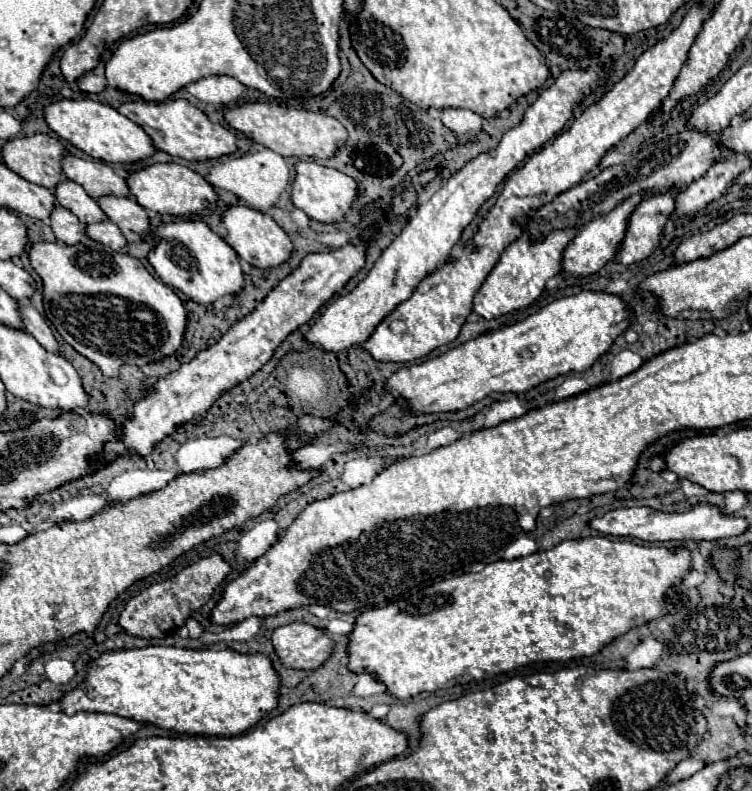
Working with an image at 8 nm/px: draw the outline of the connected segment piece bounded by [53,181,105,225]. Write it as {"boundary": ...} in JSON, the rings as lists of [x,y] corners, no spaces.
{"boundary":[[[63,181],[59,185],[53,187],[53,195],[59,201],[61,207],[69,209],[73,215],[79,217],[81,223],[95,223],[95,221],[103,221],[105,213],[99,209],[97,201],[91,199],[85,189],[73,181]]]}

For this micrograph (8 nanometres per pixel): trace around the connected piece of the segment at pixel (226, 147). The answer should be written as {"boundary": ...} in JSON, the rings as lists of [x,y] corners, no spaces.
{"boundary":[[[173,99],[173,101],[125,101],[117,107],[117,111],[125,117],[129,117],[133,123],[137,123],[155,143],[157,149],[167,151],[175,157],[183,157],[189,161],[201,161],[201,159],[217,159],[229,153],[237,151],[237,135],[229,129],[221,127],[219,123],[213,123],[207,119],[203,111],[199,111],[195,105],[191,105],[187,99]]]}

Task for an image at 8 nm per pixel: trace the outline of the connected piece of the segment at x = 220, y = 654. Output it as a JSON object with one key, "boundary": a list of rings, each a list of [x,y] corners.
{"boundary":[[[145,647],[105,651],[87,665],[83,685],[67,691],[59,703],[61,711],[73,715],[77,711],[113,713],[137,723],[151,723],[179,735],[239,735],[253,727],[277,705],[279,677],[269,657],[241,655],[231,649],[177,649],[177,647]]]}

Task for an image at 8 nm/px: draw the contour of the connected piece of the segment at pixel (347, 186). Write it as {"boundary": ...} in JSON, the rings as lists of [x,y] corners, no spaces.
{"boundary":[[[299,161],[295,165],[295,171],[297,171],[295,181],[291,185],[293,205],[303,209],[311,219],[317,219],[317,221],[323,221],[323,223],[341,221],[357,197],[357,183],[351,177],[343,175],[341,171],[319,165],[315,161]]]}

